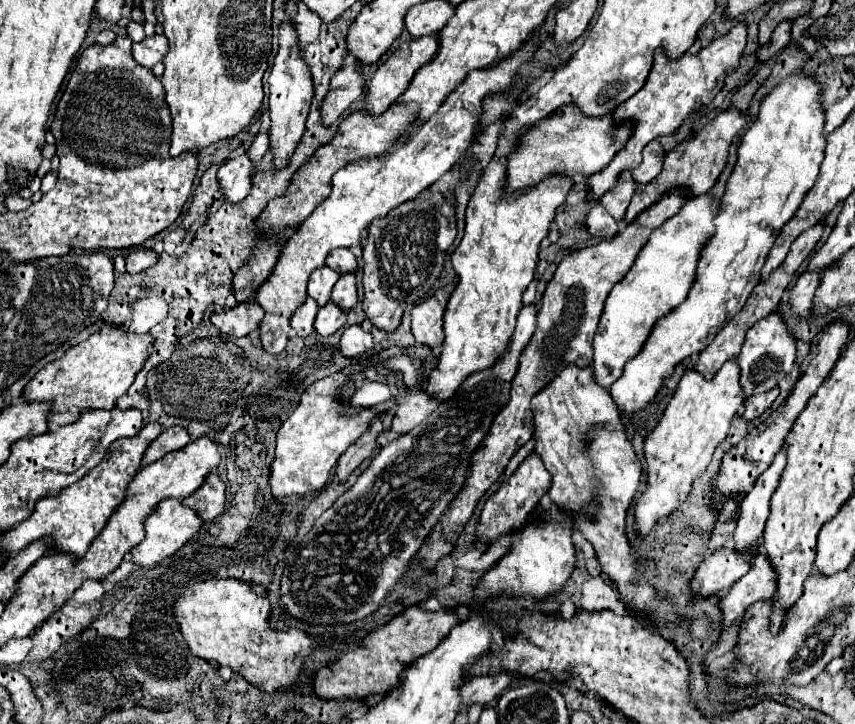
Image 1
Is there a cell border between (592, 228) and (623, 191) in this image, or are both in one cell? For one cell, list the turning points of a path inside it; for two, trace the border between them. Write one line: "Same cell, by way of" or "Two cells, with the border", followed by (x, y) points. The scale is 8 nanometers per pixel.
Two cells, with the border (596, 203), (600, 204), (618, 223), (622, 224)

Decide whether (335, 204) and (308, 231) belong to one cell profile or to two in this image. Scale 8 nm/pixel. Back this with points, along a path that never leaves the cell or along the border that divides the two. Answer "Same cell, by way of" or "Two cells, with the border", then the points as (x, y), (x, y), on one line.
Same cell, by way of (323, 220)

